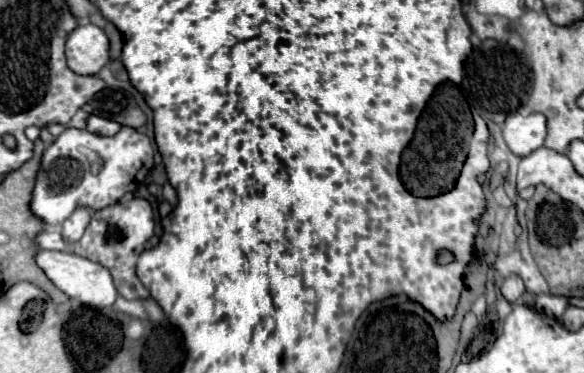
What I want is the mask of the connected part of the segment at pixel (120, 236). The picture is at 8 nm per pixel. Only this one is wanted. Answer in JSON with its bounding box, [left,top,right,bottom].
[73,199,155,299]

